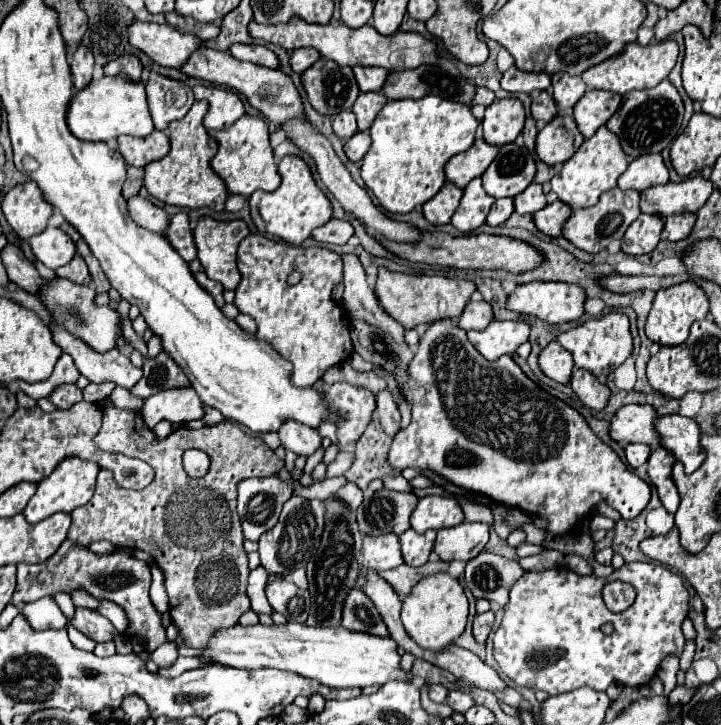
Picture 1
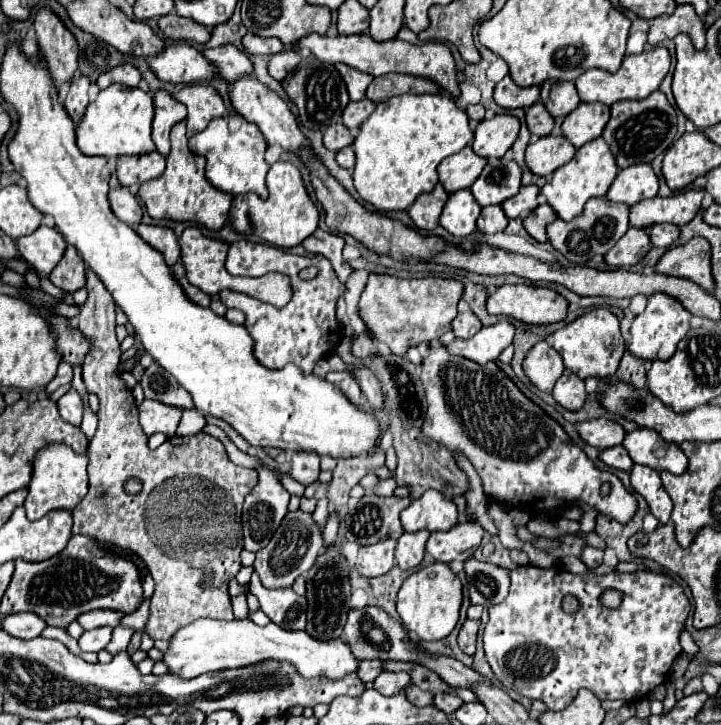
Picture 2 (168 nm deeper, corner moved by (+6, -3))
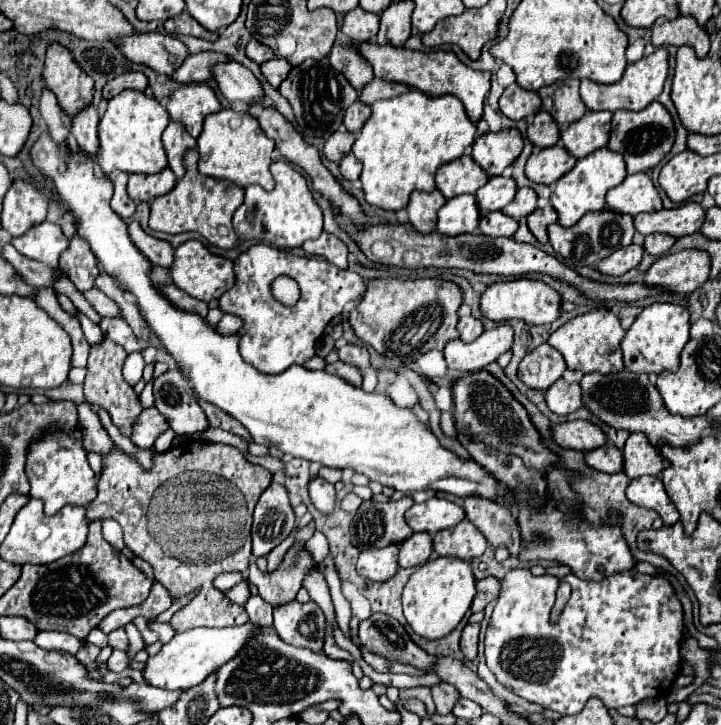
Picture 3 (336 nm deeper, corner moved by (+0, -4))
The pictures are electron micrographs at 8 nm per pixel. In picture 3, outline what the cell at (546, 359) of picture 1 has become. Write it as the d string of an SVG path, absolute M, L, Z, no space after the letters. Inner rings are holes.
M541 344L533 352L529 352L519 364L519 378L537 390L547 390L555 380L559 380L565 372L563 354L549 344Z

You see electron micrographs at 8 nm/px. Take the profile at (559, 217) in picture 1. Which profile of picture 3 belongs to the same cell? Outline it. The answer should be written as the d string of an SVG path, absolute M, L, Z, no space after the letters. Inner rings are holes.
M545 206L545 208L537 208L535 212L531 212L527 216L527 224L529 224L529 230L531 234L541 242L541 244L547 244L549 242L549 236L547 236L547 226L557 222L557 212L551 208L551 206Z

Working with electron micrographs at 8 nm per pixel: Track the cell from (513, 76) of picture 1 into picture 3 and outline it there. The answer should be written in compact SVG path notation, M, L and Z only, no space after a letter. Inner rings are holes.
M511 84L499 98L499 108L507 118L521 120L541 110L541 96L537 92L523 90L519 84Z

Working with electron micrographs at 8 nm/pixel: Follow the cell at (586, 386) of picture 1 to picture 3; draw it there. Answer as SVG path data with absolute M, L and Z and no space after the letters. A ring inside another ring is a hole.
M559 378L547 392L545 392L545 400L551 412L555 414L571 414L575 410L579 410L583 406L581 402L581 388L577 382L569 384L563 378Z

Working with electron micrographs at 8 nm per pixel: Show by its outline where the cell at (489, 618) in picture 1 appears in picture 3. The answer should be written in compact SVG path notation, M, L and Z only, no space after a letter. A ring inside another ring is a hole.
M467 624L461 634L461 650L469 660L477 658L477 638L479 638L479 624Z

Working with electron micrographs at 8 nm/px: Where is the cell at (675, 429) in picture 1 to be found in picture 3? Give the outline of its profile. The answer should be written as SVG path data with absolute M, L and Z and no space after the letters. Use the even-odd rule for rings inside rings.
M643 432L631 434L623 448L623 470L629 478L639 478L645 474L659 476L667 468L669 460L665 460L657 446L653 446Z

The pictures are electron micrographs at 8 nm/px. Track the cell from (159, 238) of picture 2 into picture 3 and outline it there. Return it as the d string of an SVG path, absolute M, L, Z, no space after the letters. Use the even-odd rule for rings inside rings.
M131 222L129 224L129 236L133 240L133 244L157 266L171 266L171 260L175 258L175 248L159 238L149 236L147 232L141 230L139 222Z

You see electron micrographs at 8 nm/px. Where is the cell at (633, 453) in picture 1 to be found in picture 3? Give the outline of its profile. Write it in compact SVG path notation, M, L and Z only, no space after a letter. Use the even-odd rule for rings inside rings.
M605 444L597 450L591 450L585 454L585 462L599 470L599 472L607 472L607 474L613 474L613 472L621 472L623 470L623 452L613 446L613 444Z

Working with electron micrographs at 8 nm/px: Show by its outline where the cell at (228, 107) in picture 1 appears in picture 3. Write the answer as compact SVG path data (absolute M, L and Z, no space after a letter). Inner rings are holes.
M187 84L173 92L167 110L173 120L183 122L187 132L197 138L203 128L203 120L209 114L221 112L221 102L215 96L215 90L207 84Z

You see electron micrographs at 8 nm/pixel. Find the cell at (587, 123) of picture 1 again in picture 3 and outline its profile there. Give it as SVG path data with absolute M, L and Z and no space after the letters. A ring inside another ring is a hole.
M587 110L583 118L579 118L575 124L569 124L567 130L561 132L561 140L565 148L575 158L583 158L589 152L595 152L597 148L607 146L611 116L613 114L607 110L601 110L601 112Z

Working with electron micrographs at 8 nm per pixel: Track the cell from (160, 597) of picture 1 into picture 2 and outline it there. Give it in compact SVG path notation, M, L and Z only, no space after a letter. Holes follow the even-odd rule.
M143 601L141 607L139 607L137 611L129 613L129 615L125 615L125 617L121 619L121 625L125 625L125 627L133 627L135 631L143 631L143 627L145 627L145 619L147 619L147 617L149 617L149 601Z

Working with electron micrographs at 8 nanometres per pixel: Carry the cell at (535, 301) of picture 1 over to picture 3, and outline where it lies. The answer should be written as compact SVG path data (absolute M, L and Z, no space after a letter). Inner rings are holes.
M513 280L491 284L481 296L481 312L489 320L505 322L511 318L525 320L527 324L551 324L561 316L561 296L541 280Z

